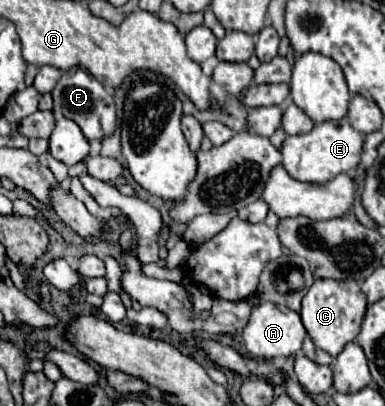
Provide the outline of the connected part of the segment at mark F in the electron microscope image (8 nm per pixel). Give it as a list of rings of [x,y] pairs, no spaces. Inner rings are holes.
[[[70,69],[62,73],[60,81],[52,91],[52,97],[54,97],[54,113],[62,113],[64,117],[72,119],[82,129],[82,135],[88,141],[102,141],[104,137],[110,137],[114,133],[116,129],[114,97],[86,69]]]

